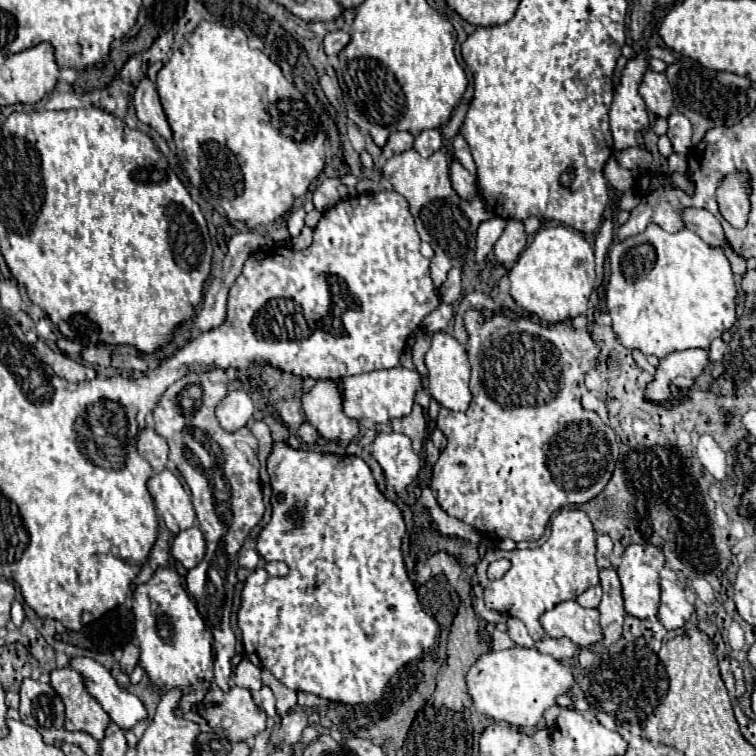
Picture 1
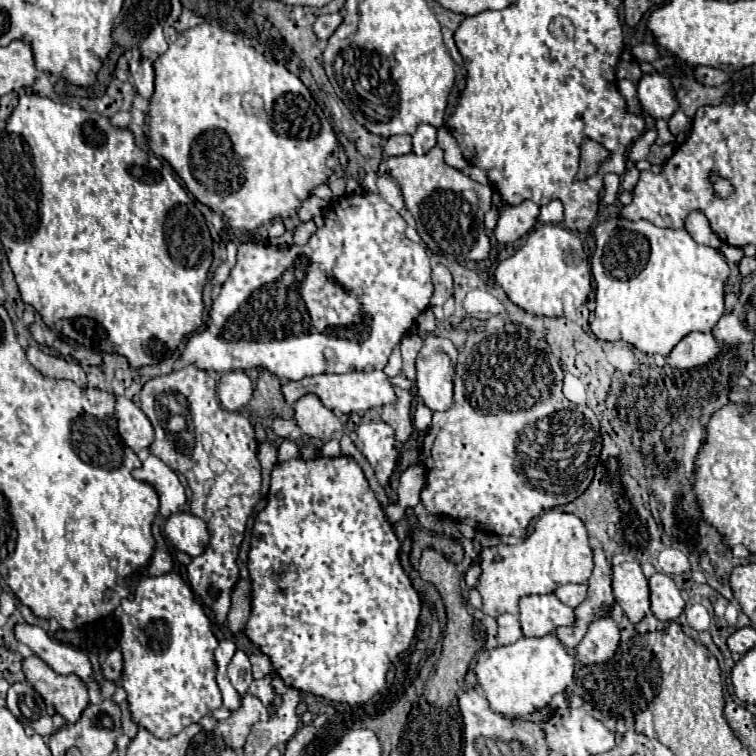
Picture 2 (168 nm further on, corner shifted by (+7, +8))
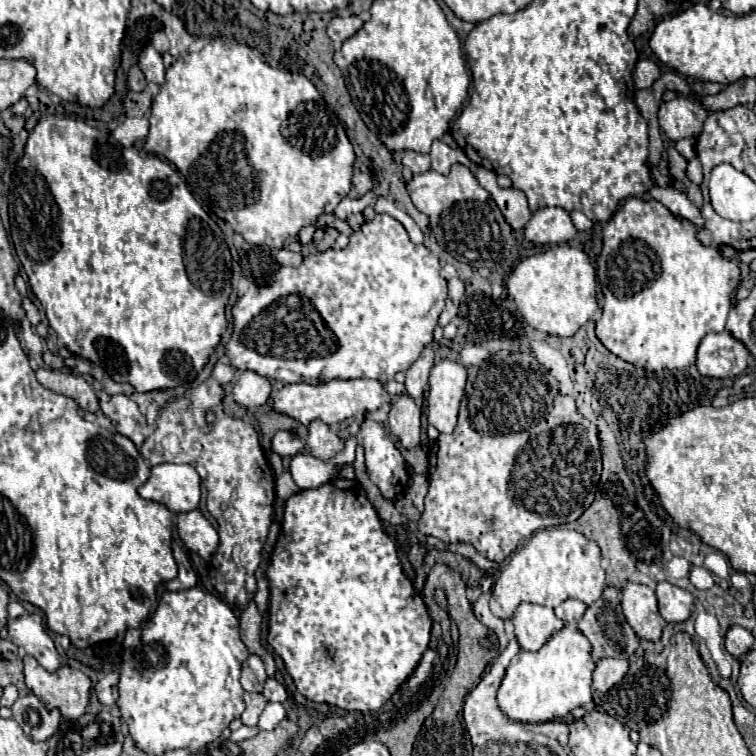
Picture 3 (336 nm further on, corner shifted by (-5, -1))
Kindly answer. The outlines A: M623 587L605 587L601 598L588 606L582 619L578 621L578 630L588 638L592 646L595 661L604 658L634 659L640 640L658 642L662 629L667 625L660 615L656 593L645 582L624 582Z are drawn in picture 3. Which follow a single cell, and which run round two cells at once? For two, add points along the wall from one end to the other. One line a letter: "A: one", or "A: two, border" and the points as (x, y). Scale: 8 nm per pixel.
A: two, border (620, 588), (621, 612), (625, 621), (640, 639)

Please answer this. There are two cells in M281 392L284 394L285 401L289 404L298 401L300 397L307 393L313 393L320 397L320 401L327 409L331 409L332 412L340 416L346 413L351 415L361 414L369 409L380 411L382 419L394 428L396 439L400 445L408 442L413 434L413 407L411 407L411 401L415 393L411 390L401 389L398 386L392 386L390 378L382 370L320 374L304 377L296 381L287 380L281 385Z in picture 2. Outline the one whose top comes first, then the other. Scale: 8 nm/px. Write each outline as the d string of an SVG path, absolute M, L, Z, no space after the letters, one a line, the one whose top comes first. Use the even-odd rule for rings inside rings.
M374 370L370 372L352 371L344 374L320 374L304 377L296 381L284 381L281 385L281 392L284 394L285 401L293 404L300 397L307 393L313 393L320 397L320 401L331 409L332 412L340 416L350 413L361 414L369 409L381 411L383 406L389 406L396 403L397 397L395 386L392 386L390 378L382 370Z
M395 386L395 393L396 403L383 406L380 414L383 417L382 419L394 428L396 439L401 445L408 442L413 434L413 407L411 407L411 401L415 393L411 390L401 389L398 386Z

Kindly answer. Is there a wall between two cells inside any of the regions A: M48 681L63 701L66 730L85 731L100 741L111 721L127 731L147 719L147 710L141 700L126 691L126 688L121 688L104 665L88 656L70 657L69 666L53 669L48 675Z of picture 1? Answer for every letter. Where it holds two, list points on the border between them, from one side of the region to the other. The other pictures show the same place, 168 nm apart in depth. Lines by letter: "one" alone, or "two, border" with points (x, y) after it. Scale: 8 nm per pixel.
A: two, border (68, 666), (78, 674), (84, 688), (98, 702), (111, 720)

